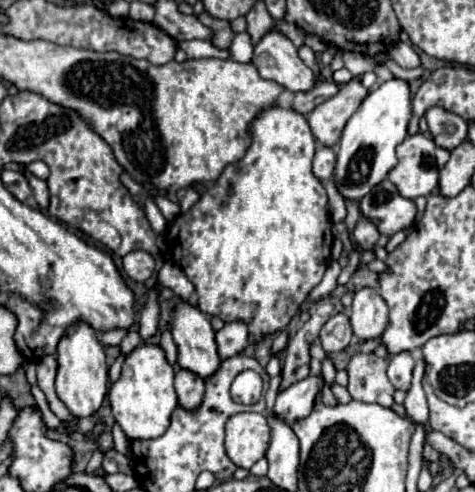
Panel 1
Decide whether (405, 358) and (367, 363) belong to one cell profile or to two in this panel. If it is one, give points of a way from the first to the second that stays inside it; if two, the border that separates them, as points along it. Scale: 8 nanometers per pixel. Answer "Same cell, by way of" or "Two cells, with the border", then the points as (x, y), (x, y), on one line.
Two cells, with the border (387, 358), (388, 368), (386, 373), (389, 377), (389, 380), (391, 381), (391, 384), (393, 384), (396, 390)

